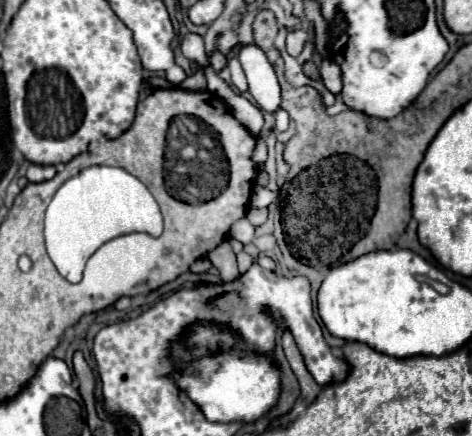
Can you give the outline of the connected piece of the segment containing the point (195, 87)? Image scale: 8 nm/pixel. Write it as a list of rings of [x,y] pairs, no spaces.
[[[198,67],[198,71],[192,75],[192,77],[186,77],[180,87],[182,89],[190,89],[190,91],[200,91],[204,89],[204,83],[206,83],[206,75],[204,75],[204,69]]]

